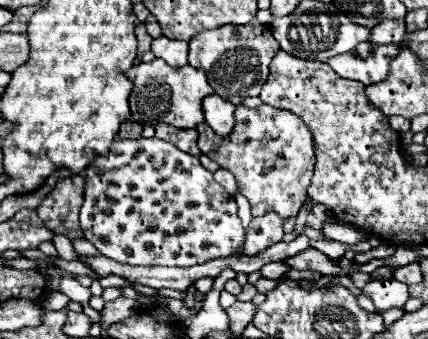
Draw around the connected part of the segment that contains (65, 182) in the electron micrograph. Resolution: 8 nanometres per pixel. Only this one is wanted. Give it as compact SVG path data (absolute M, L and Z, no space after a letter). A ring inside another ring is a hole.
M81 176L61 178L57 186L41 202L37 214L51 232L65 234L69 240L83 238L79 226L79 210L83 204L83 194L85 194L85 180Z

